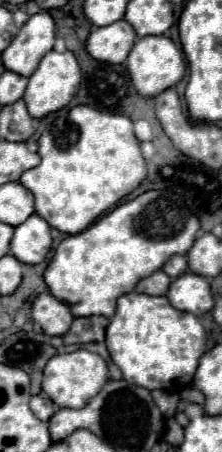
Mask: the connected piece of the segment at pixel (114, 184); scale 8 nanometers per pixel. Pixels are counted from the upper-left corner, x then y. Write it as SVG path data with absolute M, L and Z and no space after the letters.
M77 105L69 109L63 121L57 121L49 129L45 129L39 137L39 155L41 163L33 169L27 169L19 181L35 195L37 215L41 215L51 227L67 235L75 235L87 229L99 215L113 209L147 177L147 165L141 155L139 141L133 133L133 121L125 115L103 113L89 105Z

